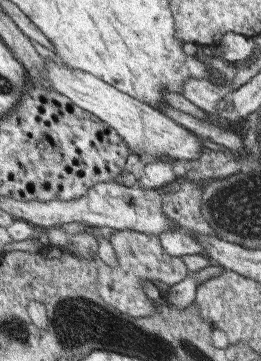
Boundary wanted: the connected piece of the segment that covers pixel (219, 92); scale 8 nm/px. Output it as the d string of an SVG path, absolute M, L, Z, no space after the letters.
M189 78L183 86L184 95L193 105L199 106L207 113L217 112L219 100L228 94L227 87L217 86L204 78Z

